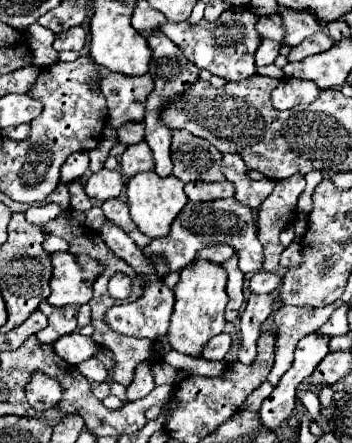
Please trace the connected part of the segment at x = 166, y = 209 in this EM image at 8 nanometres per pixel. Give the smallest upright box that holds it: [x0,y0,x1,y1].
[127,170,189,238]

